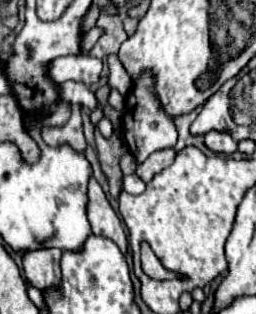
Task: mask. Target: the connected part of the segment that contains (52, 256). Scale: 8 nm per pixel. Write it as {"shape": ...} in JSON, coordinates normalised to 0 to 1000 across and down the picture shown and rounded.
{"shape":[[[105,793],[90,799],[90,857],[98,882],[145,914],[145,920],[184,920],[199,908],[230,908],[230,818],[238,793]]]}

